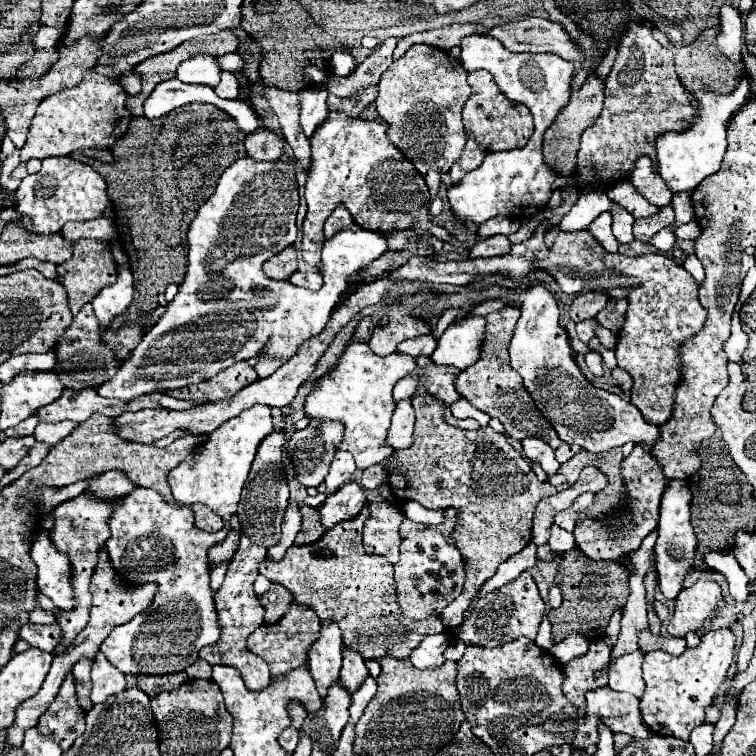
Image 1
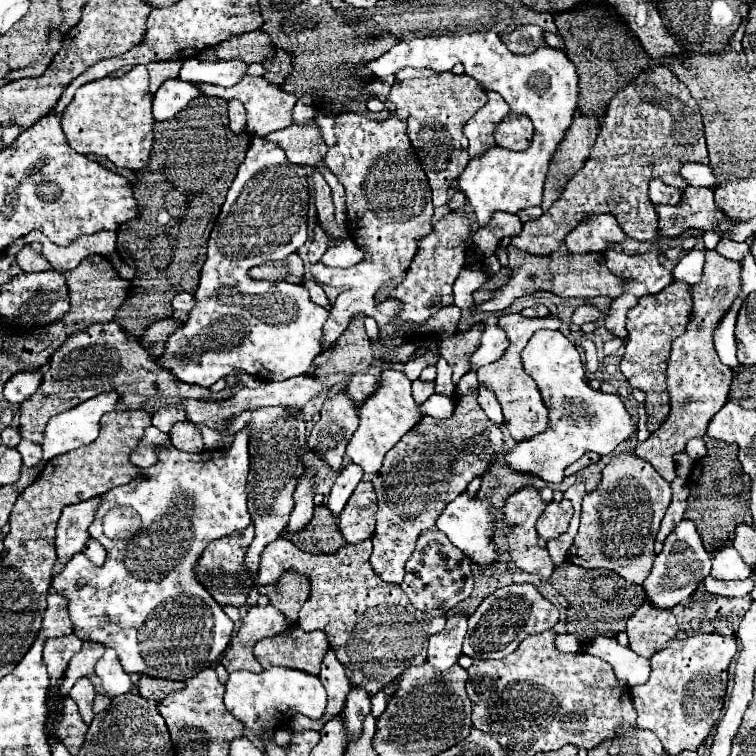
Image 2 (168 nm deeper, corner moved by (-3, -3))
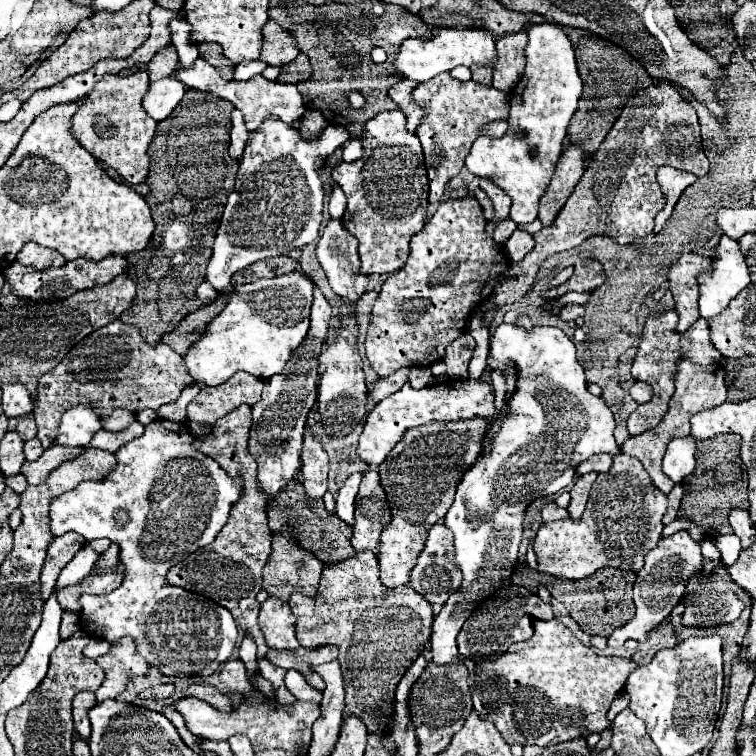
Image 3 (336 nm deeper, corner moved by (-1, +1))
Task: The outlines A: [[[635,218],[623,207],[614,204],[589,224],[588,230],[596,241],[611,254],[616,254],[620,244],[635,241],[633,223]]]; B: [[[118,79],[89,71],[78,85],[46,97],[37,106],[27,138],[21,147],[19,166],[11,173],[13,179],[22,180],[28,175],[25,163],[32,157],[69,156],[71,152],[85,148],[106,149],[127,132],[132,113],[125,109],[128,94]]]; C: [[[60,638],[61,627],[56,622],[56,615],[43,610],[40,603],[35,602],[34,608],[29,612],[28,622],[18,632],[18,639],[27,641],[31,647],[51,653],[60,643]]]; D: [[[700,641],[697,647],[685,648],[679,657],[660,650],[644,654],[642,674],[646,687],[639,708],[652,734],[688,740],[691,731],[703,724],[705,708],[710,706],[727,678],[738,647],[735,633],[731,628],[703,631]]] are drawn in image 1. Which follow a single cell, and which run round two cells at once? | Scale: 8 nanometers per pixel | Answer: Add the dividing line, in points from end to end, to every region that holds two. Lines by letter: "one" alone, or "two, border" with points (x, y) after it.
A: two, border (610, 211), (609, 213), (612, 216), (611, 232), (620, 243)
B: one
C: two, border (27, 622), (34, 624), (50, 624), (53, 621), (55, 622)
D: one

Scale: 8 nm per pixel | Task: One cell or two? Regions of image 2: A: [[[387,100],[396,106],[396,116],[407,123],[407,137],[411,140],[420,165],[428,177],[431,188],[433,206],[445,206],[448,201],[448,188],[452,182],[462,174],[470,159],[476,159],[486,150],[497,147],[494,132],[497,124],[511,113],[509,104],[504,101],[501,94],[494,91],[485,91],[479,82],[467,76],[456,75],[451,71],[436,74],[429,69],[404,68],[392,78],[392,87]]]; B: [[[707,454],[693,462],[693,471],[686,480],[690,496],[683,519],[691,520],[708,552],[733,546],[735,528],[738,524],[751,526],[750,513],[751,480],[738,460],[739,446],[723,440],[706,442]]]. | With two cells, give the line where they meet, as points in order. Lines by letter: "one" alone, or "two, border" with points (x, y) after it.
A: two, border (487, 91), (487, 101), (466, 122), (462, 129), (468, 141), (467, 151), (470, 158)
B: one

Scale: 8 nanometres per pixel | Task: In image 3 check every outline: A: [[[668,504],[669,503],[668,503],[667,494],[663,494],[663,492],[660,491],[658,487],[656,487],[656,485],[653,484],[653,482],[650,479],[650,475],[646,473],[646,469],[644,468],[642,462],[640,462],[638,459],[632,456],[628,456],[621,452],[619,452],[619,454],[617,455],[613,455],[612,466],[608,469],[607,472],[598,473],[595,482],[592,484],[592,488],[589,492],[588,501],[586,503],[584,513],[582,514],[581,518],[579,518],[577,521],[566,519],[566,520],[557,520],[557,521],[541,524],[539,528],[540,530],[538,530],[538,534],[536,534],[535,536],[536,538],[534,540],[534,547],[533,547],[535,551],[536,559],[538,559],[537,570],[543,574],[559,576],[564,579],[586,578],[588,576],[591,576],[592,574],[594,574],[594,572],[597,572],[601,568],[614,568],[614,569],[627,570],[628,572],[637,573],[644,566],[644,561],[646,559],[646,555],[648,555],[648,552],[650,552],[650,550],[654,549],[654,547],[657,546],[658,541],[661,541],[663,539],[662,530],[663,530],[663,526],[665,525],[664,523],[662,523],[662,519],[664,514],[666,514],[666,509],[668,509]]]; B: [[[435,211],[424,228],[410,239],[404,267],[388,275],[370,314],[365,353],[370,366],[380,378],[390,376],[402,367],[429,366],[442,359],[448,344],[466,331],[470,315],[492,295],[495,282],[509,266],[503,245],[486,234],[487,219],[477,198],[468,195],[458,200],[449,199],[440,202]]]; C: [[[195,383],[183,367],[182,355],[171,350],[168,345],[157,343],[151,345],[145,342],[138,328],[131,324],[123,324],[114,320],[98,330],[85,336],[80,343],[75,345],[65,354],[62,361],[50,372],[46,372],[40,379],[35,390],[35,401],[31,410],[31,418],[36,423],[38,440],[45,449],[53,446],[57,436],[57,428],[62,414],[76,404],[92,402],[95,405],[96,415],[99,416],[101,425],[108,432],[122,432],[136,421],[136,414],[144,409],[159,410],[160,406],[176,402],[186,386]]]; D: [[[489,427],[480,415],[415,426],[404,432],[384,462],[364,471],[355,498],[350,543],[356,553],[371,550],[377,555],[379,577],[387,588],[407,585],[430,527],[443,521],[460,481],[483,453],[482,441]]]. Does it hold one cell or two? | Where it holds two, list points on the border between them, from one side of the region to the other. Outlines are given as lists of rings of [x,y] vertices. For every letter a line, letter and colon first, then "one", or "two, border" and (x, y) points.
A: one
B: one
C: two, border (135, 414), (129, 409), (116, 407), (100, 418)
D: two, border (376, 468), (379, 484), (390, 513), (389, 521), (382, 527), (378, 536), (377, 554)

